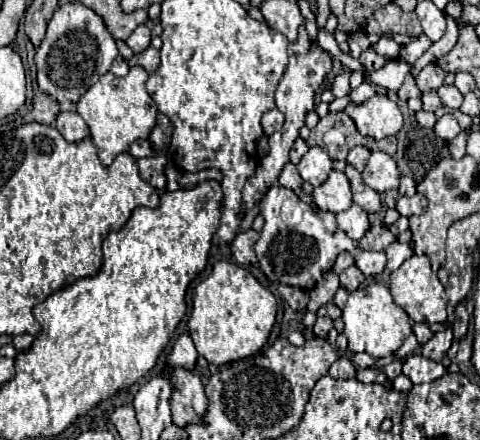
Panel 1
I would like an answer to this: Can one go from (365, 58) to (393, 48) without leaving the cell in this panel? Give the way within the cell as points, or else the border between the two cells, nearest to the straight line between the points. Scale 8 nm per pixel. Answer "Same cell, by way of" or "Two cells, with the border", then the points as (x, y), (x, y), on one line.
Two cells, with the border (371, 47), (373, 48), (373, 50), (375, 50), (375, 52), (377, 52), (377, 54), (380, 54), (381, 56), (384, 56), (388, 59)

